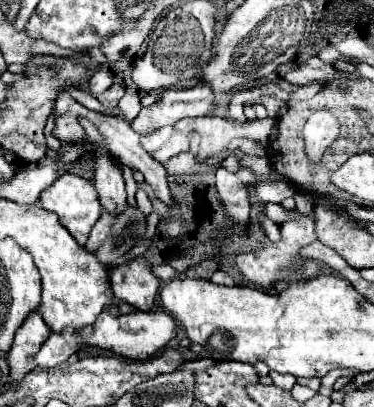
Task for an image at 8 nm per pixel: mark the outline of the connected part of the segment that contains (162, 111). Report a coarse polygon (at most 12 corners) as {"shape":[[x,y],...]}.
{"shape":[[210,87],[166,91],[132,121],[144,135],[216,111]]}

